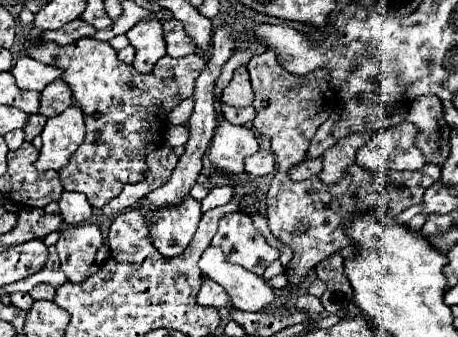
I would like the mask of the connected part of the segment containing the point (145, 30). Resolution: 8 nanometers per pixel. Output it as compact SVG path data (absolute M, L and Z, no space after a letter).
M141 20L129 32L127 38L131 46L135 46L137 54L133 60L133 68L137 72L151 72L151 66L165 56L165 38L163 38L163 22L161 20Z

